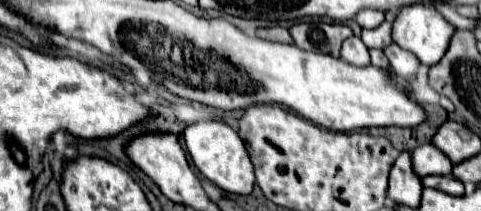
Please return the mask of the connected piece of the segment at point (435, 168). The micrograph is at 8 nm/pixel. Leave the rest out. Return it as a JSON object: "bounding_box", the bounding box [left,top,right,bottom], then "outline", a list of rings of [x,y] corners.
{"bounding_box":[411,144,453,178],"outline":[[[431,144],[415,148],[411,152],[411,160],[413,160],[413,170],[419,178],[429,176],[429,174],[447,176],[451,174],[451,168],[453,168],[449,158],[445,158],[445,154],[439,154],[439,150]]]}

